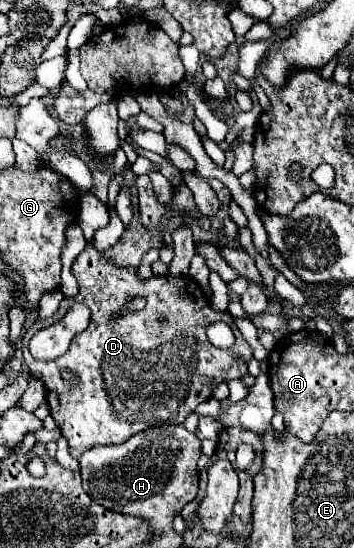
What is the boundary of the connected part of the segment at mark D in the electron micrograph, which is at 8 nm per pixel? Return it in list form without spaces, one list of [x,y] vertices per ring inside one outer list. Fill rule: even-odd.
[[[91,192],[83,194],[79,204],[79,226],[83,228],[87,246],[73,262],[79,294],[75,298],[63,298],[59,310],[51,318],[35,322],[21,340],[25,364],[29,372],[45,384],[51,416],[67,438],[69,452],[75,460],[79,460],[89,448],[121,444],[133,434],[155,426],[183,424],[201,402],[211,398],[217,384],[243,378],[247,374],[247,364],[253,358],[249,344],[235,324],[231,324],[235,344],[229,350],[215,348],[207,340],[207,326],[215,320],[223,320],[223,314],[211,308],[209,298],[195,280],[173,274],[153,274],[143,280],[135,268],[117,266],[99,252],[93,246],[93,236],[97,228],[107,224],[107,204]],[[129,292],[141,294],[147,300],[147,306],[131,316],[121,316],[119,312],[129,300]],[[75,302],[81,302],[91,310],[87,330],[71,340],[69,350],[61,358],[51,362],[35,360],[29,352],[31,336],[41,328],[61,322]],[[65,368],[79,374],[79,388],[63,386],[61,370]]]

